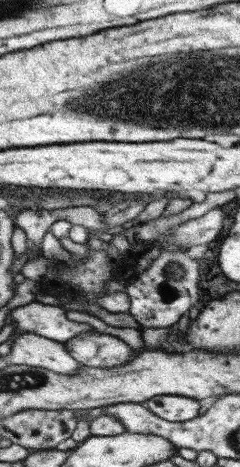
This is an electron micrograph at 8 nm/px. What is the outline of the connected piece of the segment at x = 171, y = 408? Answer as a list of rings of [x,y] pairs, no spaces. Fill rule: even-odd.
[[[159,395],[147,400],[147,410],[169,422],[190,421],[199,416],[197,399],[177,395]]]

